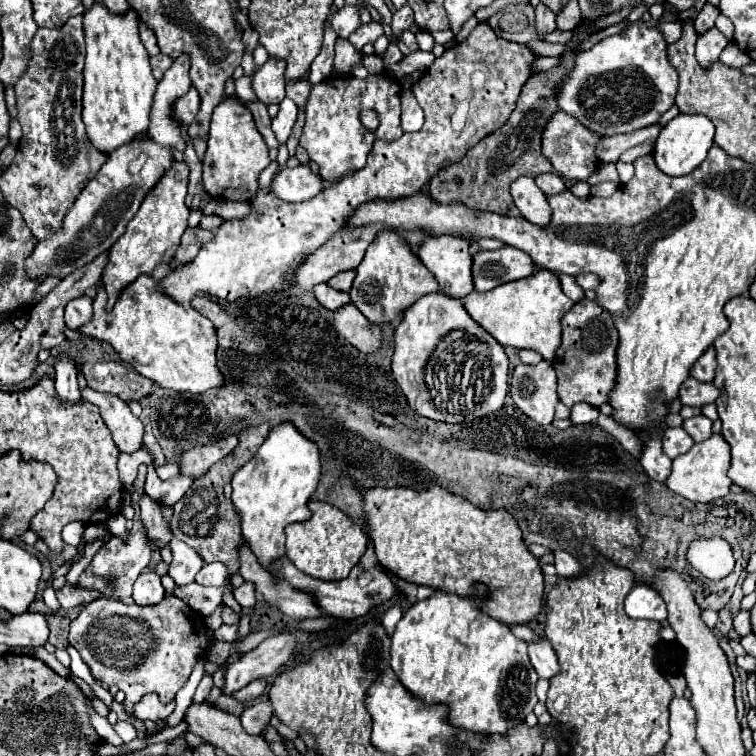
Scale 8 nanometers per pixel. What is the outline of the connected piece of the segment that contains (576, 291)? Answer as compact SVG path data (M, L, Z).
M556 271L554 273L558 276L564 293L575 303L585 297L583 289L577 285L573 276Z

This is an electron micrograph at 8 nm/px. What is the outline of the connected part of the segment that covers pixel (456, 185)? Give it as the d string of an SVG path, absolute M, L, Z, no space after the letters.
M568 51L566 55L562 55L562 59L564 59L562 65L558 65L556 69L550 69L542 75L532 77L524 85L524 89L518 97L518 105L512 111L506 125L496 129L494 133L486 135L472 149L468 149L468 153L462 157L460 163L450 165L450 167L442 169L438 175L434 175L426 187L428 197L434 199L436 203L444 203L444 205L446 203L462 203L476 211L492 211L492 213L506 215L510 211L510 207L514 205L510 191L508 191L512 181L516 181L522 175L536 177L540 173L552 171L550 163L546 163L546 159L542 159L542 153L540 153L542 127L546 125L546 119L550 119L550 115L554 111L558 111L558 105L554 99L554 87L558 85L558 79L562 75L566 75L566 71L570 71L576 55L578 53Z

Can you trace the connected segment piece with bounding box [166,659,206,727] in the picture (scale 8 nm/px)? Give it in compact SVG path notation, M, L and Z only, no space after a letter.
M200 659L200 661L198 661L198 665L194 667L192 675L188 677L188 683L184 683L182 691L178 691L178 695L176 695L176 699L174 699L174 701L176 701L176 707L174 707L172 715L166 719L168 727L174 727L174 725L178 725L178 723L184 719L186 709L190 707L192 695L194 695L194 691L196 691L196 687L198 687L200 679L204 677L204 663L206 663L206 659Z

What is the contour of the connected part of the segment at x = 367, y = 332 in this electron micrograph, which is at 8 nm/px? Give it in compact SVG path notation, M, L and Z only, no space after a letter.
M348 303L348 307L340 307L334 313L334 327L350 345L362 353L374 353L382 345L380 327L372 325L352 303Z

